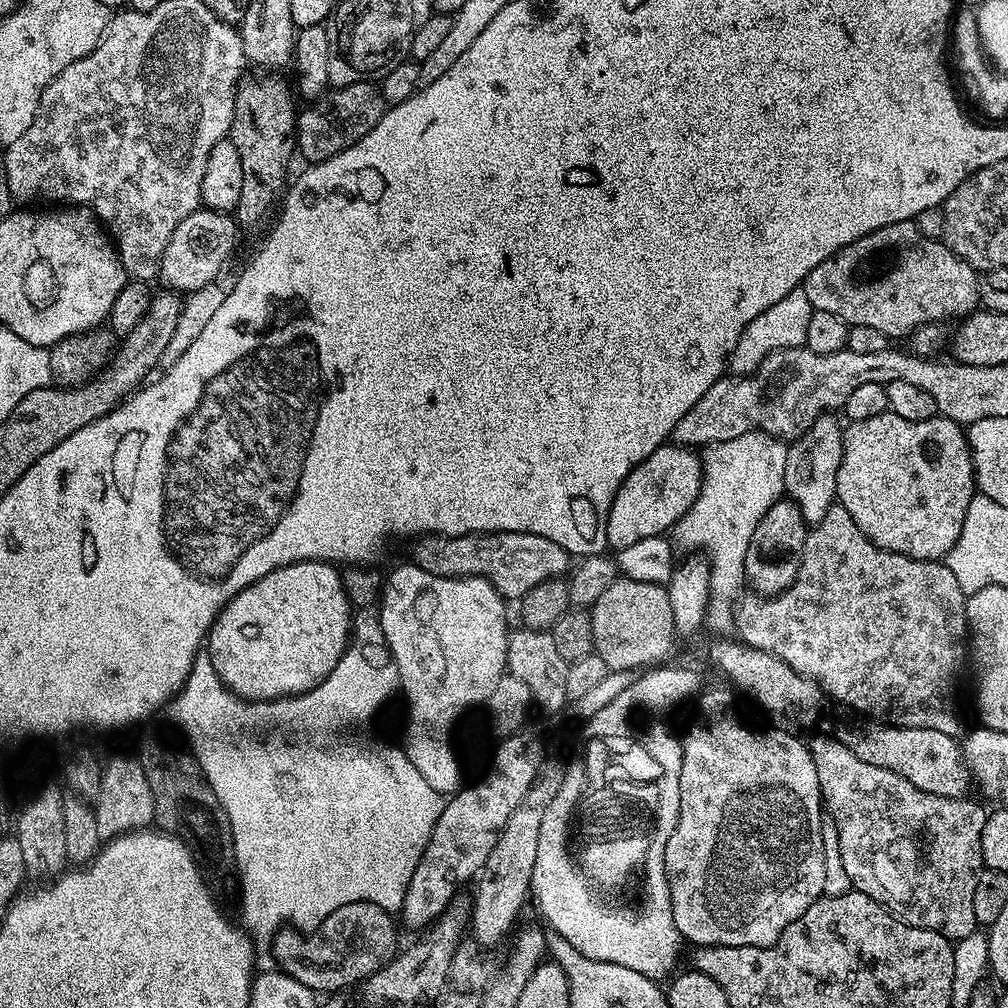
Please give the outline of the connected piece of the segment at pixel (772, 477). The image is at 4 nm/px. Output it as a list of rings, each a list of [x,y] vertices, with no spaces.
[[[747,432],[730,442],[709,444],[703,449],[704,477],[700,483],[700,493],[694,506],[690,506],[690,510],[677,522],[674,535],[682,547],[692,548],[688,550],[695,550],[707,559],[710,570],[710,594],[706,624],[716,632],[724,632],[720,634],[731,633],[734,628],[734,605],[746,584],[744,563],[746,549],[750,546],[750,537],[754,535],[758,522],[762,522],[762,514],[766,514],[766,510],[770,510],[770,506],[774,506],[774,502],[778,502],[785,495],[787,453],[788,444],[785,441],[777,440],[775,436],[765,432]]]

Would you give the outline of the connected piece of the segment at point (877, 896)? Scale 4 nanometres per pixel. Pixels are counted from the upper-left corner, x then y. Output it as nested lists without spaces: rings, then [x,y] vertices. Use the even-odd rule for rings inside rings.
[[[816,734],[813,740],[807,741],[808,753],[812,756],[814,770],[818,776],[818,786],[820,787],[820,798],[823,807],[830,815],[830,823],[836,827],[836,838],[838,840],[838,850],[842,860],[842,870],[846,870],[846,878],[849,885],[855,891],[866,894],[870,898],[874,898],[878,903],[887,906],[892,915],[900,920],[905,920],[910,926],[918,926],[926,930],[934,930],[938,934],[942,934],[950,941],[958,941],[966,938],[974,931],[977,931],[978,925],[974,918],[974,886],[978,882],[981,871],[984,868],[984,859],[982,858],[982,826],[986,826],[986,818],[988,812],[980,804],[975,804],[972,798],[946,798],[938,794],[930,794],[918,790],[918,786],[914,786],[910,782],[906,782],[906,778],[902,778],[898,774],[894,774],[890,770],[882,770],[882,766],[870,766],[870,762],[862,762],[858,758],[854,758],[854,754],[850,754],[850,750],[846,750],[846,746],[840,744],[839,739],[829,738],[824,734]],[[830,772],[838,776],[840,784],[840,776],[844,774],[844,778],[850,782],[850,788],[840,788],[836,786],[836,790],[832,788],[834,784],[830,782]]]

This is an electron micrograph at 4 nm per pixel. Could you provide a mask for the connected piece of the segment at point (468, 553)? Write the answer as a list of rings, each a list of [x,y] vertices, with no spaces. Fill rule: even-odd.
[[[471,532],[465,536],[425,534],[415,537],[411,544],[411,563],[417,564],[422,570],[439,576],[481,576],[490,581],[508,602],[519,601],[521,596],[538,586],[538,582],[563,577],[570,568],[570,557],[565,548],[558,546],[558,542],[550,542],[550,538],[529,532]]]

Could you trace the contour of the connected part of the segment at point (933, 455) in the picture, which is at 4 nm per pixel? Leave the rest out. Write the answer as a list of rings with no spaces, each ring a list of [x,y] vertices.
[[[893,412],[851,421],[844,428],[842,462],[838,466],[836,498],[854,518],[858,530],[879,548],[909,556],[911,560],[940,560],[958,542],[962,522],[977,491],[972,451],[967,431],[958,422],[939,414],[922,422],[898,418]]]

